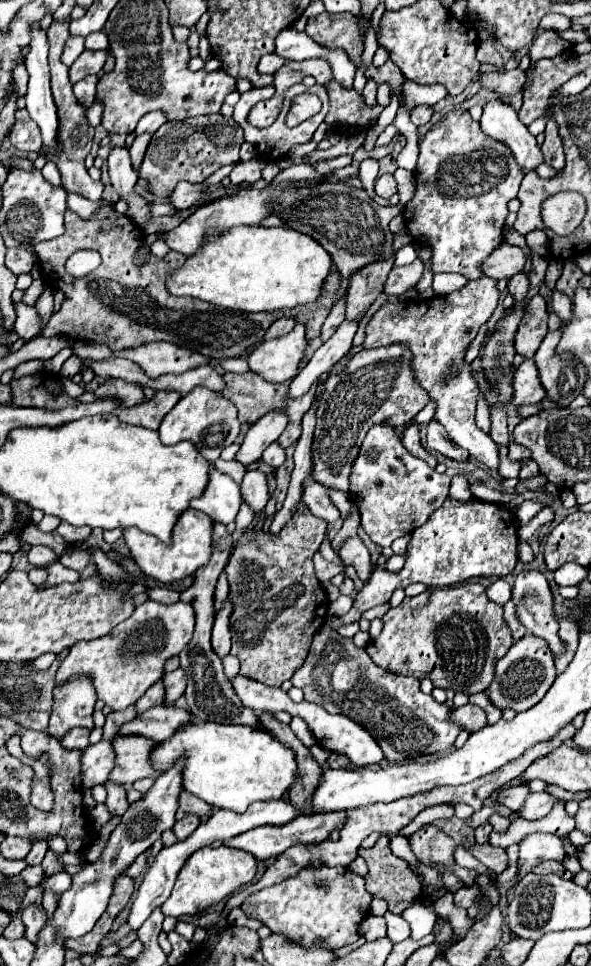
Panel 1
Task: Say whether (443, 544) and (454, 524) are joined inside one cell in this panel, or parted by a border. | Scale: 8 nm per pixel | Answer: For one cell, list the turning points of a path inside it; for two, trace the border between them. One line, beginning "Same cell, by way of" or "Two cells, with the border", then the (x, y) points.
Same cell, by way of (453, 535)

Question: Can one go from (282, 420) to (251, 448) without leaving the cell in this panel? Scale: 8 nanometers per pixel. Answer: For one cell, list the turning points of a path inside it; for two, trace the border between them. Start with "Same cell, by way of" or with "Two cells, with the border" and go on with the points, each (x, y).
Same cell, by way of (264, 431)

